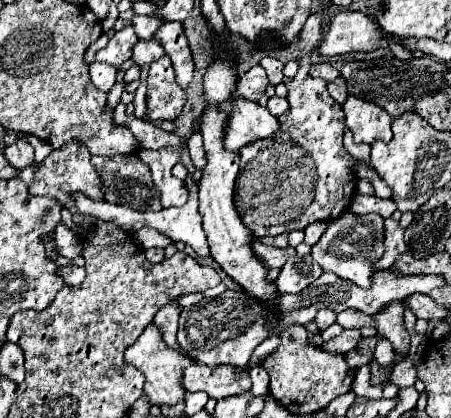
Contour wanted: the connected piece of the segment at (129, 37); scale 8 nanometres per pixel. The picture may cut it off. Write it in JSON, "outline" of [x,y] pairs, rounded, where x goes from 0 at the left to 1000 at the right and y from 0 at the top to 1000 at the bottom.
{"outline":[[[277,65],[268,74],[259,74],[233,117],[224,117],[215,127],[215,146],[233,146],[242,156],[268,160],[282,141],[290,141],[295,132],[295,112],[304,103],[304,79],[295,74],[295,65]]]}

